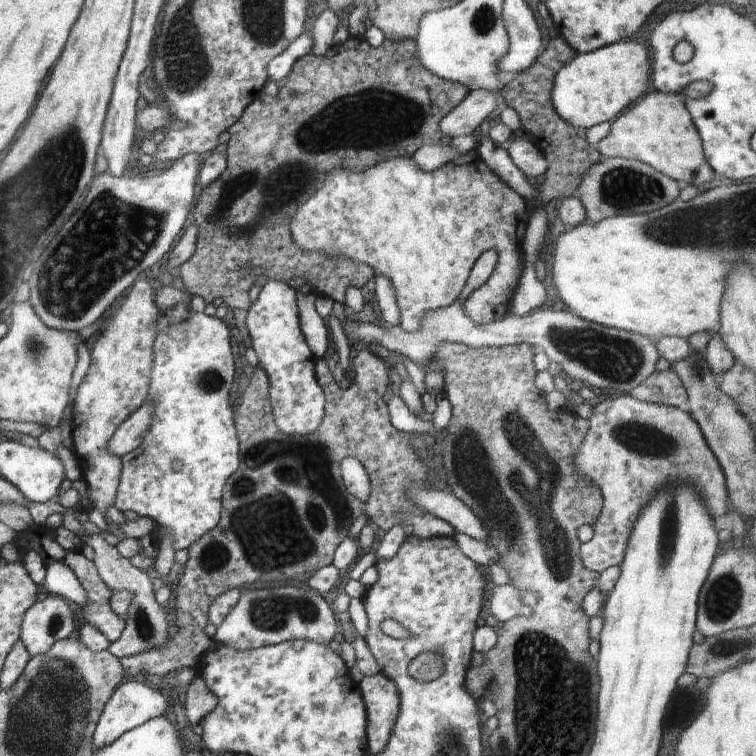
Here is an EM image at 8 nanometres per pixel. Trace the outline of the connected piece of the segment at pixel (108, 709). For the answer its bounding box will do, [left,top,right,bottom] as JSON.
[92,680,166,752]

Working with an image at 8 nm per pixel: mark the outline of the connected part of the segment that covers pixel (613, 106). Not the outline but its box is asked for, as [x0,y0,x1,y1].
[552,41,651,130]

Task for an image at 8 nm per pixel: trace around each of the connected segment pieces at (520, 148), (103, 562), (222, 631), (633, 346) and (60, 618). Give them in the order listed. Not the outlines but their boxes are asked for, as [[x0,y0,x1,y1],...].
[[508,137,548,176],[60,508,172,657],[213,586,337,650],[344,249,660,394],[19,594,74,657]]

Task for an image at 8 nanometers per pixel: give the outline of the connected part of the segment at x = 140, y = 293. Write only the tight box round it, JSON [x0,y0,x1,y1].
[70,278,159,516]

